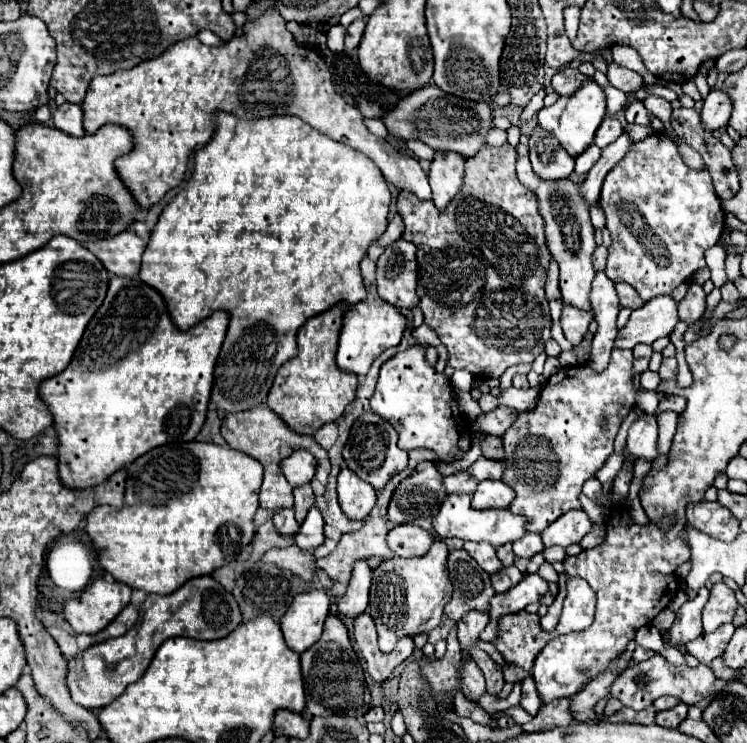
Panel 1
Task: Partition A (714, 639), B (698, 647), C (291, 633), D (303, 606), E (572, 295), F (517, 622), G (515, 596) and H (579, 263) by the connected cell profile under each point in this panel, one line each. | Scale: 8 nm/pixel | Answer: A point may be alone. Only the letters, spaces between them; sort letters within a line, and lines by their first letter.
A B
C D
E H
F
G

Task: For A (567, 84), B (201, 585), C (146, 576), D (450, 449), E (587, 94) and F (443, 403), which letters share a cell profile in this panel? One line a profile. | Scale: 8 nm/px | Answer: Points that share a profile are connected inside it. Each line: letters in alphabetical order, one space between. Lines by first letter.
A
B
C
D F
E

